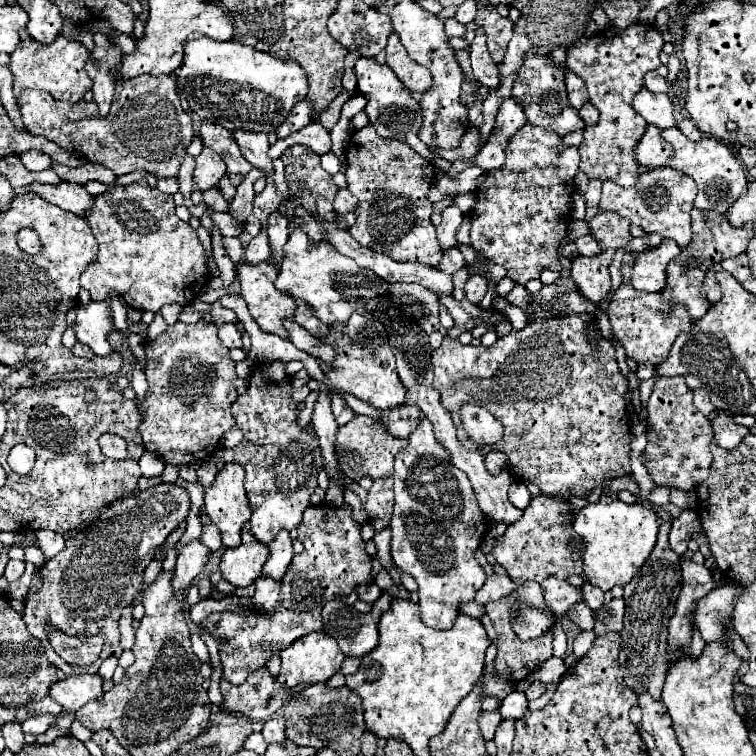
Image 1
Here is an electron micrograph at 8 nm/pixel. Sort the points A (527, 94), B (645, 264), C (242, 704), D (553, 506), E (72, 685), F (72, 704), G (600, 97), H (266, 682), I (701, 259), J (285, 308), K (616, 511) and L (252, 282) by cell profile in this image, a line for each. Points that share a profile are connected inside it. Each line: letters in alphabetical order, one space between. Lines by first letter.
A
B
C H
D
E F
G
I
J L
K

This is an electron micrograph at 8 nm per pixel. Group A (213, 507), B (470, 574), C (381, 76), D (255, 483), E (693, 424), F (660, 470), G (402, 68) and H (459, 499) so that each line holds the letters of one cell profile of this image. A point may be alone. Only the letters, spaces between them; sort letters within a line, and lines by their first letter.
A
B H
C
D
E F
G

